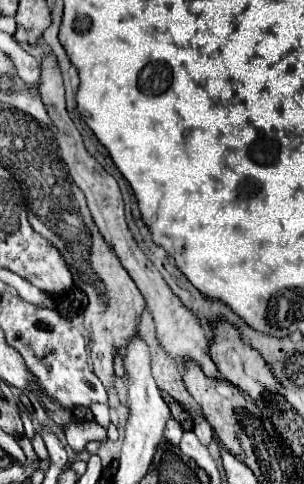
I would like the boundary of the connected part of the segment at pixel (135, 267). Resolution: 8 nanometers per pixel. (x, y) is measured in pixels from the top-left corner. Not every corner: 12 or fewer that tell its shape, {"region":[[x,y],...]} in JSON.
{"region":[[53,54],[39,94],[91,216],[141,290],[159,346],[219,376],[209,340],[133,240],[113,176],[67,116]]}

